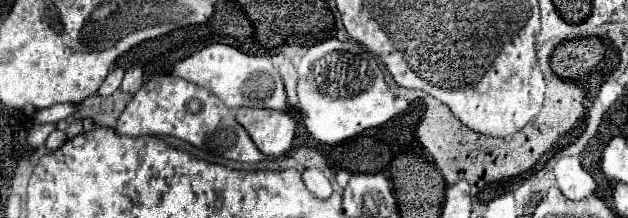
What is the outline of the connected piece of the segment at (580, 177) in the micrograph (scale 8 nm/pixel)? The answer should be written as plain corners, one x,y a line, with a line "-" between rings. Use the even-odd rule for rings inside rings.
567,156
561,158
555,164
555,178
557,178
557,186
563,192
563,196
567,196
569,200
581,200
587,198
595,192
597,184
593,180
593,176
583,170
581,162
577,156

